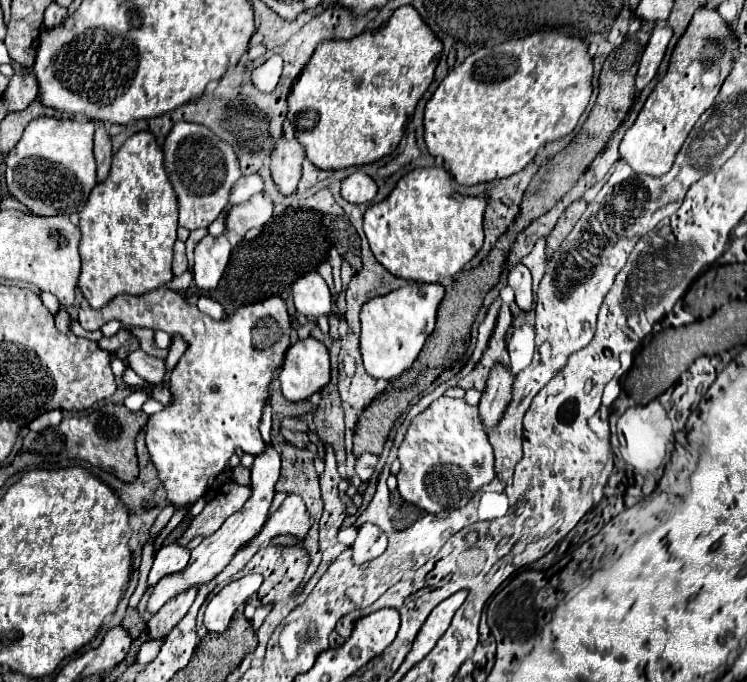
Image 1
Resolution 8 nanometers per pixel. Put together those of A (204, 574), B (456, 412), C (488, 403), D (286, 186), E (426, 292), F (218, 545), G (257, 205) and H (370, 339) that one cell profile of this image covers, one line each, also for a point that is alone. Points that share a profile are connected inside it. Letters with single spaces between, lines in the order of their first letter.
A F
B
C
D
E H
G

